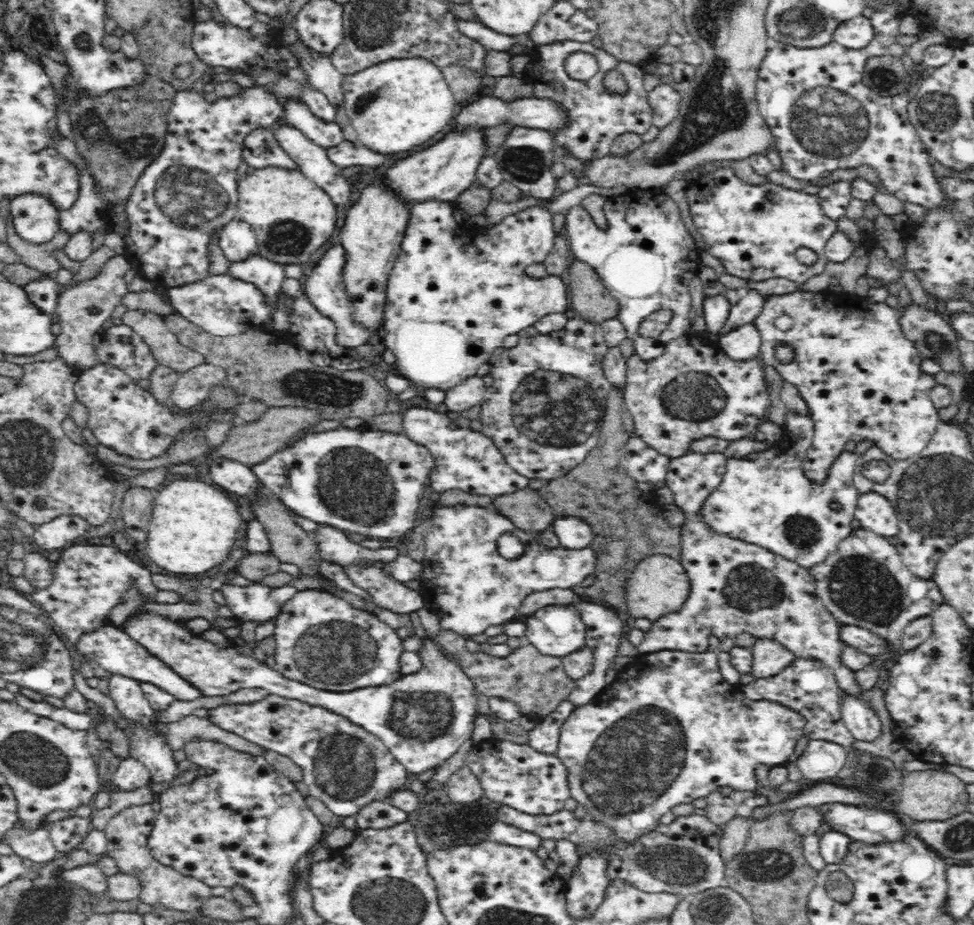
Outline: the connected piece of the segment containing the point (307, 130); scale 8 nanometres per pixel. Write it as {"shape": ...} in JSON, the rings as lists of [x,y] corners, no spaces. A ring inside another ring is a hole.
{"shape":[[[290,103],[285,111],[288,126],[299,130],[314,144],[322,148],[338,146],[344,142],[344,132],[335,122],[324,122],[317,118],[305,104]]]}

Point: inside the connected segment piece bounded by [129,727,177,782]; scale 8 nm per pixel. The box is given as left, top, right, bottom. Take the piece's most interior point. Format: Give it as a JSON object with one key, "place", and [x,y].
{"place":[149,749]}

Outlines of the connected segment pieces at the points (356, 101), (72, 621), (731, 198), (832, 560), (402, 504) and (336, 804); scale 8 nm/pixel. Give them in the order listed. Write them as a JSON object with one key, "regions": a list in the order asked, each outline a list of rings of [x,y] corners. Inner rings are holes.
{"regions":[[[[410,58],[410,60],[388,60],[388,62],[376,64],[364,72],[358,72],[356,76],[345,78],[346,115],[356,132],[360,142],[378,152],[378,154],[398,154],[406,152],[416,144],[424,144],[432,140],[438,132],[442,132],[458,113],[458,102],[454,100],[448,84],[443,78],[441,70],[434,63],[422,58]]],[[[76,544],[60,551],[59,556],[58,570],[54,584],[32,593],[32,601],[50,615],[56,629],[64,638],[70,639],[72,644],[78,640],[79,636],[82,636],[82,633],[90,632],[91,629],[96,629],[98,626],[102,626],[102,624],[109,623],[107,614],[110,608],[118,604],[118,600],[124,592],[134,588],[142,591],[142,593],[148,593],[148,595],[157,592],[157,589],[152,585],[152,572],[140,566],[140,564],[136,564],[136,562],[127,558],[116,548],[110,548],[106,545]]],[[[726,166],[689,182],[687,202],[694,226],[706,242],[703,248],[720,260],[722,272],[754,283],[771,278],[789,278],[804,283],[825,273],[829,261],[825,246],[837,226],[836,221],[822,212],[817,195],[792,190],[770,180],[752,186],[740,180],[732,166]],[[769,191],[780,195],[777,203],[768,201]],[[802,246],[816,252],[818,259],[814,264],[801,264],[796,259],[794,253]]],[[[867,529],[853,530],[846,540],[842,540],[834,555],[809,572],[816,582],[818,597],[838,622],[849,627],[868,628],[897,646],[901,642],[904,629],[912,620],[931,615],[943,604],[943,597],[932,579],[916,578],[904,565],[894,546],[886,538]]],[[[366,426],[339,427],[324,432],[308,431],[291,446],[273,454],[265,463],[252,467],[257,478],[279,494],[285,505],[297,514],[318,522],[318,525],[330,525],[352,537],[380,541],[404,538],[414,529],[416,510],[420,506],[418,496],[426,496],[433,468],[431,452],[422,444],[405,434],[394,434]]],[[[268,695],[260,701],[249,704],[219,705],[208,712],[208,720],[222,730],[234,732],[254,744],[258,744],[266,751],[292,759],[302,768],[305,779],[303,782],[309,788],[309,794],[319,798],[330,811],[338,816],[352,816],[358,813],[372,800],[385,800],[390,792],[402,789],[408,774],[405,766],[397,760],[391,750],[382,743],[377,736],[370,736],[362,726],[354,724],[349,718],[329,708],[310,706],[300,700],[288,700],[279,696]]]]}

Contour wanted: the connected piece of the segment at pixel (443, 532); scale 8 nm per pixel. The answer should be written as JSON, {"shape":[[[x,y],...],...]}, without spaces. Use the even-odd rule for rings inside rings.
{"shape":[[[455,504],[435,511],[431,522],[433,527],[425,538],[425,558],[420,563],[423,567],[422,576],[419,578],[422,583],[422,596],[427,606],[439,615],[443,629],[453,630],[465,639],[473,634],[484,633],[490,626],[522,620],[524,615],[520,608],[530,594],[554,588],[570,588],[574,584],[578,586],[595,568],[595,553],[591,548],[570,551],[563,547],[547,548],[538,545],[538,533],[518,528],[504,512],[492,512],[488,510],[488,506]],[[508,533],[518,536],[524,544],[524,554],[517,560],[505,560],[497,552],[496,540]]]}

